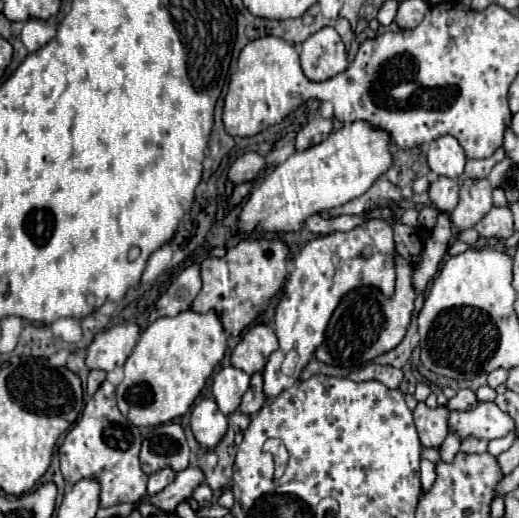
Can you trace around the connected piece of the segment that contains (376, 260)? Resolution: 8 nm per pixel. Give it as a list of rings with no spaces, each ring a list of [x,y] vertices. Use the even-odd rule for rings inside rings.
[[[368,219],[350,231],[334,231],[324,237],[316,237],[306,243],[300,255],[294,259],[294,271],[288,275],[286,289],[276,307],[276,337],[280,349],[274,351],[264,367],[264,393],[268,399],[278,397],[284,389],[298,381],[298,373],[314,357],[314,349],[322,345],[326,325],[338,305],[338,301],[358,285],[374,285],[382,293],[394,293],[394,241],[392,227],[382,219]],[[288,351],[298,353],[296,371],[292,375],[282,373],[282,361]]]

